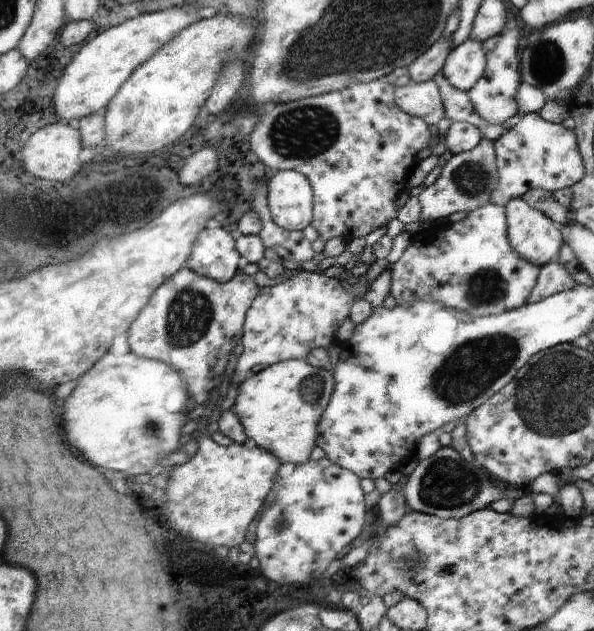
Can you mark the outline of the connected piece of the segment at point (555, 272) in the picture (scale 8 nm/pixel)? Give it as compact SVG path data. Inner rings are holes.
M554 258L554 260L548 260L544 266L540 266L540 272L538 272L536 284L530 290L528 302L544 300L546 296L560 294L560 292L570 292L576 286L578 286L576 278L572 278L570 270L564 268L564 264L560 264Z

